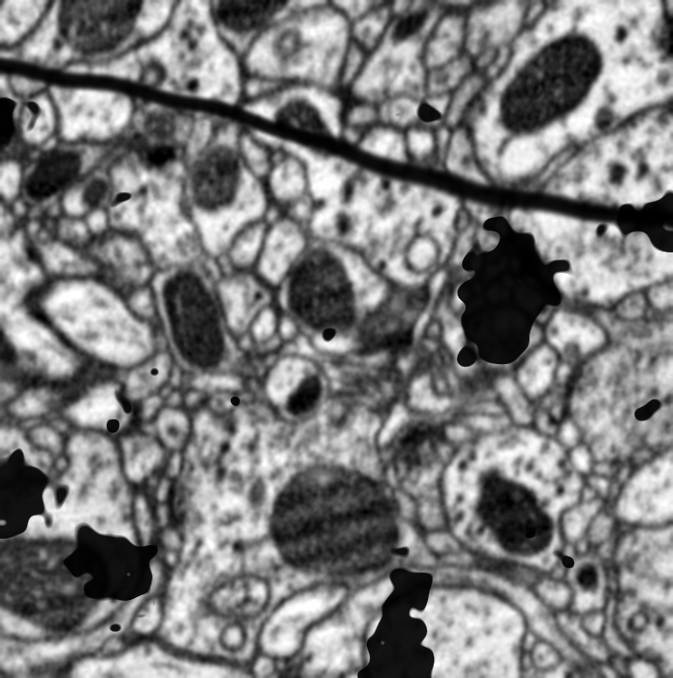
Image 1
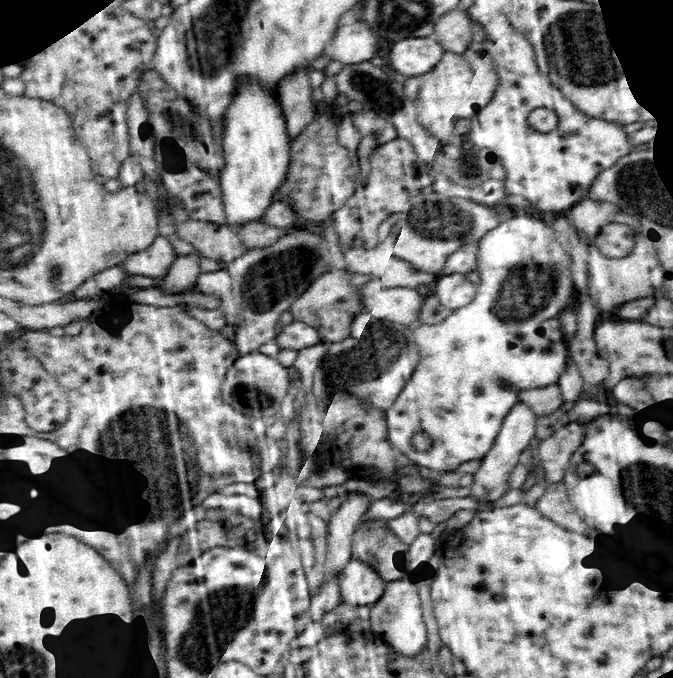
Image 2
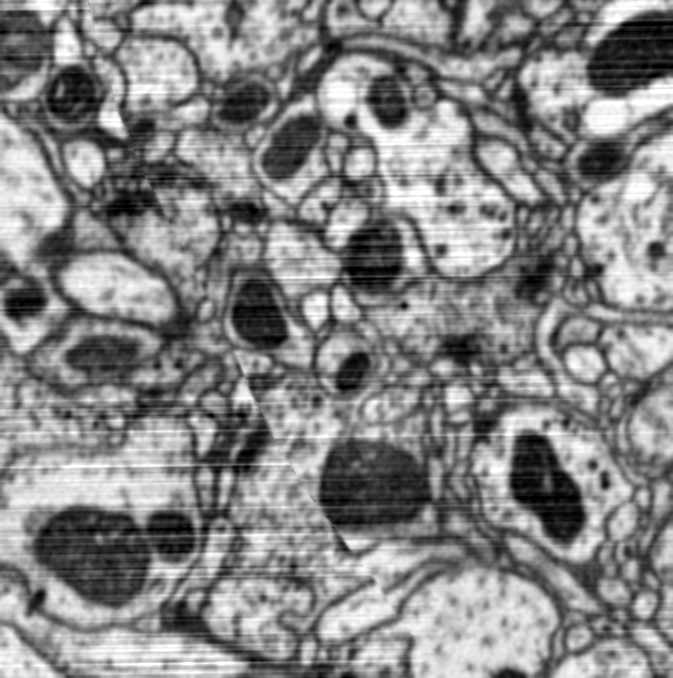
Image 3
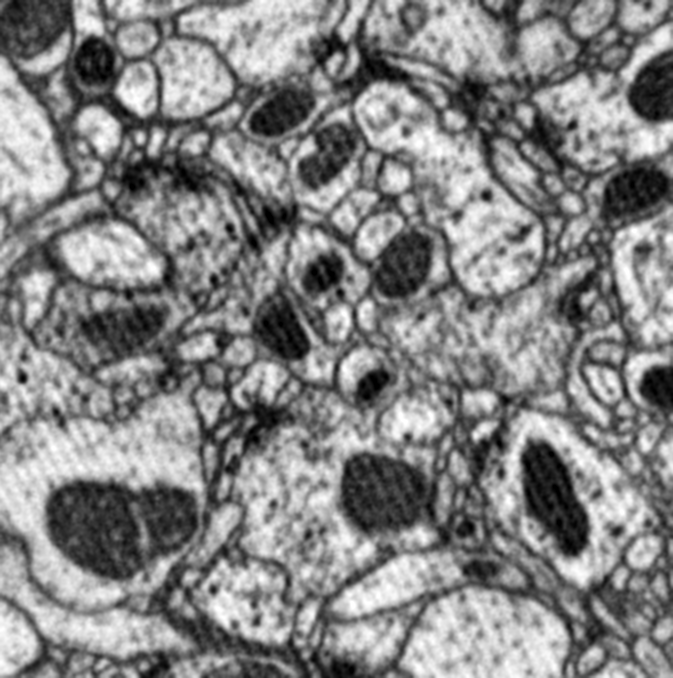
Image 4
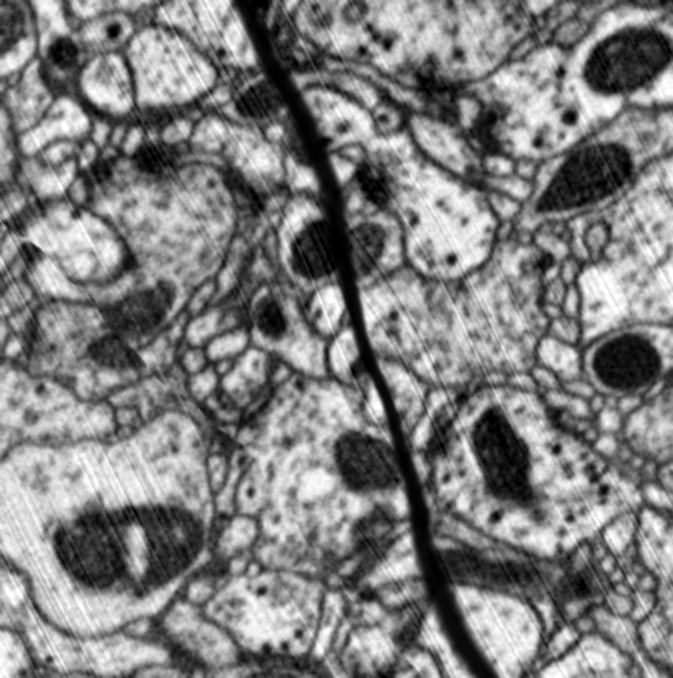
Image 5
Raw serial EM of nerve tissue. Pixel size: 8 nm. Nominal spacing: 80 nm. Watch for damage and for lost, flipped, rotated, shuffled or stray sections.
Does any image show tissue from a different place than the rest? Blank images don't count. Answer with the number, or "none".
none

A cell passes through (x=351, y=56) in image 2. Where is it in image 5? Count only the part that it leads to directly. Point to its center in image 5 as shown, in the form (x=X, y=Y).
(x=66, y=120)

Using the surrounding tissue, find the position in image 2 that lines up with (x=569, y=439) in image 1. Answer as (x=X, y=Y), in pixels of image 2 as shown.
(x=308, y=641)

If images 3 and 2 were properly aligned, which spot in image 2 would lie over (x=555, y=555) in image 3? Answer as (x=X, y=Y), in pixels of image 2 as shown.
(x=166, y=653)

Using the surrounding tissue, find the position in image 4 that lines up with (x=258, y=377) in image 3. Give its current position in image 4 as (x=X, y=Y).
(x=281, y=386)

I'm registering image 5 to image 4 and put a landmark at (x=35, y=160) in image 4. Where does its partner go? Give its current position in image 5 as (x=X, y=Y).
(x=8, y=162)

